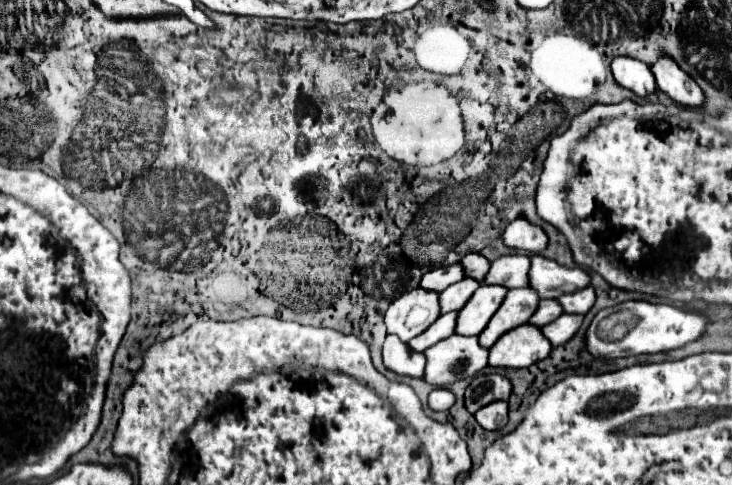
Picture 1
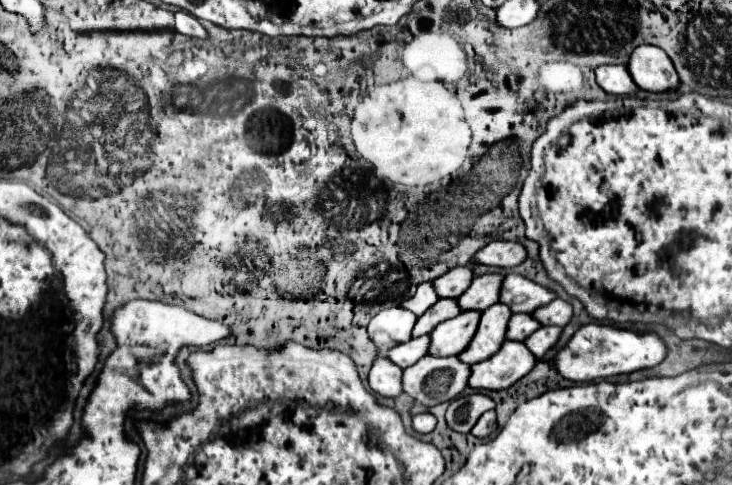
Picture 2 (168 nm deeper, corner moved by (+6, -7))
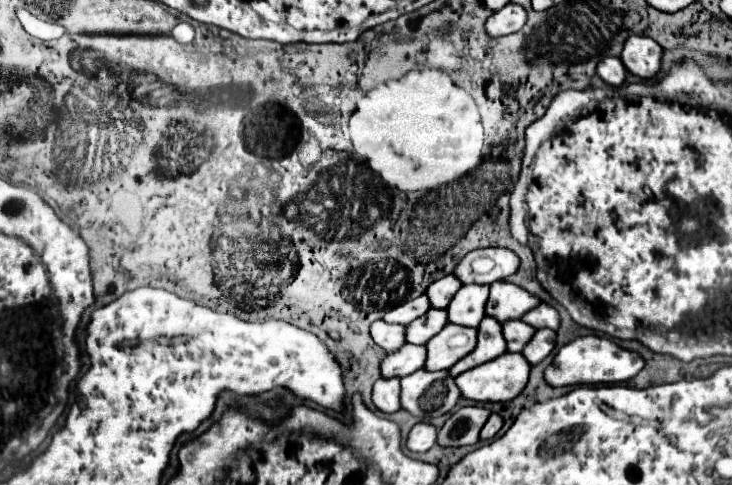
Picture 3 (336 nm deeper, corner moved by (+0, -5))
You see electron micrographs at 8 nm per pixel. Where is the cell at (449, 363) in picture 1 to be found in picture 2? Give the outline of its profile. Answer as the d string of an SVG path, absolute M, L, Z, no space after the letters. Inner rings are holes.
M424 355L412 367L404 369L404 391L422 405L438 405L458 397L468 387L470 365L460 363L456 355L434 357Z

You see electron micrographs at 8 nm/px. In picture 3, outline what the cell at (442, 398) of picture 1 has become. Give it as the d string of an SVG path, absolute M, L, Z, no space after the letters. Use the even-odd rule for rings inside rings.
M418 423L412 427L406 439L406 447L412 453L426 453L436 443L436 429L430 423Z

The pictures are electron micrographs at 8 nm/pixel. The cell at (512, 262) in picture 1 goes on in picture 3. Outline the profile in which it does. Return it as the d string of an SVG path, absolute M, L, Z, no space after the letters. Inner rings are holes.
M462 285L448 305L448 321L462 327L478 329L484 319L488 285Z

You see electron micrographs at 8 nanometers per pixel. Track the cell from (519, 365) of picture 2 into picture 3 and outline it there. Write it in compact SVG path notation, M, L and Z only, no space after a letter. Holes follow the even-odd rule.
M504 353L498 359L492 359L480 367L474 367L458 375L454 381L464 399L478 401L478 403L506 403L512 401L526 387L528 373L530 373L530 365L520 353Z

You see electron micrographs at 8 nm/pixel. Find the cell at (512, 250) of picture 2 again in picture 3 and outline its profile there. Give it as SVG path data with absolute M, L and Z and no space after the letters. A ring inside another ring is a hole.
M488 247L466 253L454 269L454 277L462 285L492 285L494 281L504 281L520 267L520 259L502 247Z

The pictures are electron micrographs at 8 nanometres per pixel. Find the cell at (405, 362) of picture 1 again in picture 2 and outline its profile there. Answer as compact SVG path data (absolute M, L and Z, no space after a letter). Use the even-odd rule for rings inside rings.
M378 355L368 375L370 389L382 397L398 397L402 393L400 375L402 369L396 367L396 363L388 361L388 357L384 355Z

